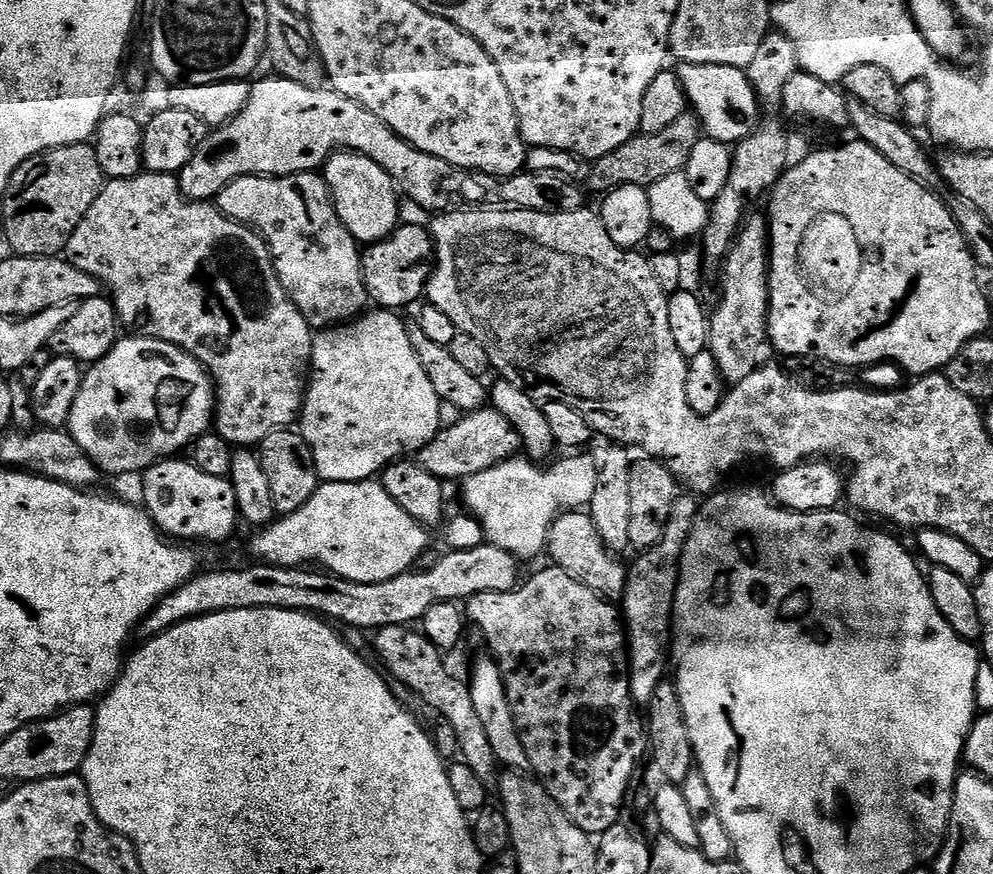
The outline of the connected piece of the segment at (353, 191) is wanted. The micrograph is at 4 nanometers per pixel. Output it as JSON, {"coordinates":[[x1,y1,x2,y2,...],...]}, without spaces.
{"coordinates":[[333,152,324,164,322,175,328,184,328,193,332,196,338,218,357,242,364,246,377,244,396,231,402,220,400,204,396,201,398,189,392,183,390,174,386,174,378,162,357,152]]}

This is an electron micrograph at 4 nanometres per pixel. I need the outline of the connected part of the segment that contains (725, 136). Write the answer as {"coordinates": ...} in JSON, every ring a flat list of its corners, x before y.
{"coordinates":[[681,63,679,67,678,75,684,93,688,95,691,111,700,119,703,135,707,139,735,146,756,131,762,120,762,105,756,99,756,92,750,86,745,69,717,64,686,63]]}

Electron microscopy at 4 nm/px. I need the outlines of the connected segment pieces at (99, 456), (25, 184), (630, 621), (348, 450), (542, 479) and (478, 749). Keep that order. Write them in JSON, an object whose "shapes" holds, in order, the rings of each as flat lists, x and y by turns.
{"shapes":[[[151,334,143,335,128,336,125,340,124,337,117,339,116,345,110,350,110,354,106,354,97,364,91,365,83,373,78,396,74,398,74,406,70,410,66,431,72,435,74,442,78,442,80,449,96,463,97,468,104,474,113,472,114,475,120,476,123,472,143,473,144,469,151,466,151,464,156,464,159,460,165,458,175,457,179,453,176,452,179,448,187,449,192,441,203,436,214,424,214,385,204,367,191,354,183,352,178,346,174,346,165,340,158,340]],[[91,143,51,148,18,166,8,183,4,208,4,236,17,256,60,256,70,234,98,198,106,177]],[[677,494,670,509,670,522,662,530,662,538,654,546,643,549,636,561,628,564,626,590,622,597,622,619,628,642,630,690,637,705,646,706,658,686,669,675,670,653,674,648,674,613,676,591,680,585,680,565,684,563,684,547,696,525,698,500,695,495]],[[392,310,372,311,351,322,317,331,312,337,310,379,298,417,298,431,312,450,317,477,330,484,359,484,361,480,379,477,387,464,423,448,442,427,442,401,434,394,414,346,410,346,405,321,400,321]],[[568,454,565,460,547,466,527,458,513,458,466,477,462,481,464,504,468,507,465,509,482,526,485,541,502,546,502,550,521,561,539,552,541,555,548,542,550,526,558,513,577,506,588,506,591,502,598,480,598,464,595,459,592,461,584,455,588,454]],[[403,624,402,626,386,626,375,629,370,644,376,647,376,656,384,663,383,671,393,681,405,684,414,695,427,705,426,708,442,714,450,722,450,726,457,735,459,757,461,761,470,766,478,778,490,786,495,783,498,765,494,752,490,749,489,738,483,729,479,715,475,712,474,700,470,697,467,683,454,676,445,666,441,649,434,647,423,634,415,627]]]}

